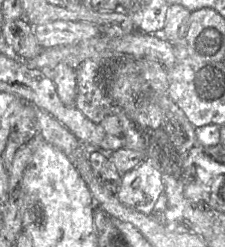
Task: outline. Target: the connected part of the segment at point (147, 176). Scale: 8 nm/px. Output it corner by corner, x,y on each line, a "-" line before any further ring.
147,158
137,167
122,174
116,197
125,206
151,215
164,192
162,173
158,162

